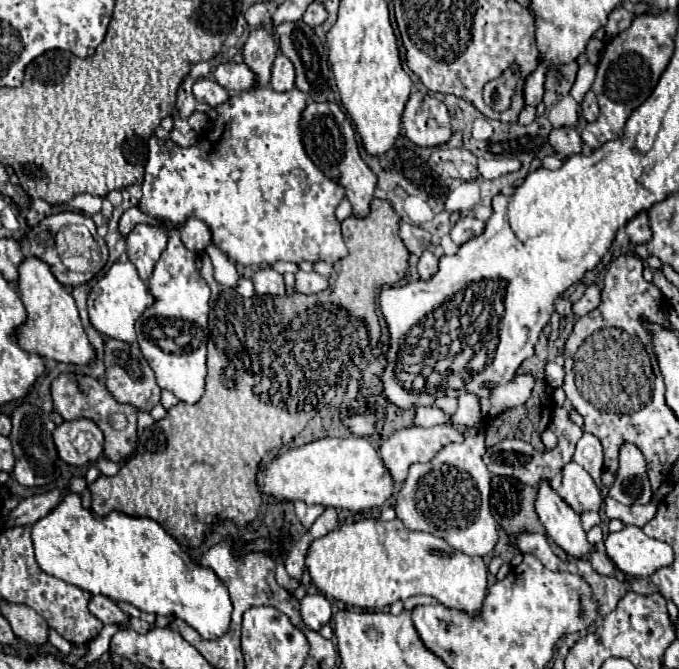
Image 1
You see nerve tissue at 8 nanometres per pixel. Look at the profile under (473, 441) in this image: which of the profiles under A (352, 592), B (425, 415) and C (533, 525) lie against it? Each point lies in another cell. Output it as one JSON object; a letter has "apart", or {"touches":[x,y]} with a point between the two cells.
{"A":{"touches":[437,537]},"B":"apart","C":{"touches":[489,503]}}

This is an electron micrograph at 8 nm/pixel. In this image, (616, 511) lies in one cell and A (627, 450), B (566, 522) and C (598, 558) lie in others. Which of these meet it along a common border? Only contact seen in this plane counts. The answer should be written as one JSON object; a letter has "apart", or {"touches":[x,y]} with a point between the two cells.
{"A":{"touches":[625,504]},"B":"apart","C":"apart"}

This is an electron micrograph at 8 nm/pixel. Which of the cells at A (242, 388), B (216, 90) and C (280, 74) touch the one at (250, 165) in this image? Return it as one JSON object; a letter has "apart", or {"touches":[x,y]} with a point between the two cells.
{"A":{"touches":[344,242]},"B":{"touches":[223,102]},"C":{"touches":[280,91]}}

